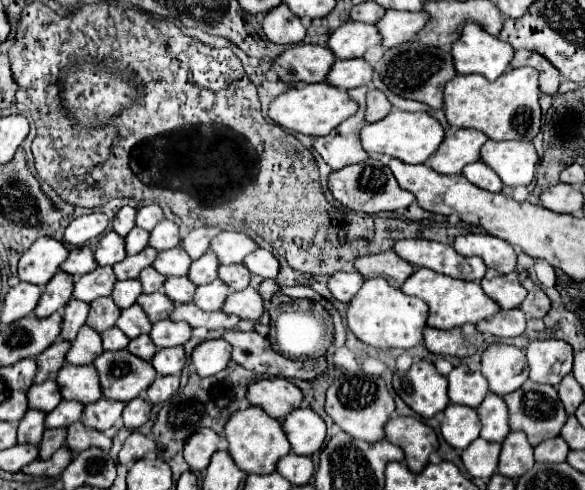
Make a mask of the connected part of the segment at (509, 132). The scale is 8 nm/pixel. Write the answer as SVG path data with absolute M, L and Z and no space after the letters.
M530 66L512 68L494 82L480 74L454 76L444 88L444 110L450 126L480 128L492 140L526 140L540 132L540 86L538 72Z

